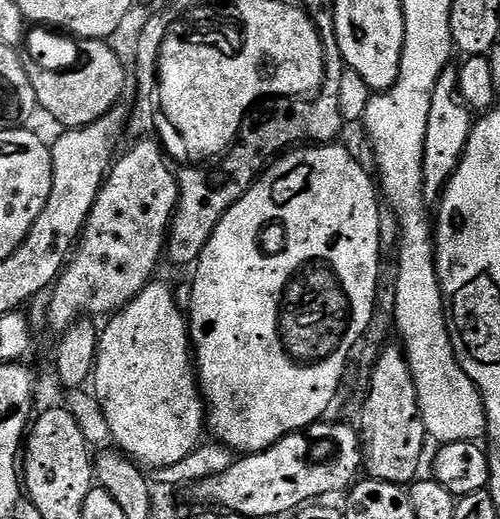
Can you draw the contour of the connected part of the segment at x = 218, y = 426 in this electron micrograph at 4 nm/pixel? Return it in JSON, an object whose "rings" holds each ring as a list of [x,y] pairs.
{"rings":[[[309,144],[304,148],[293,148],[288,152],[282,153],[266,169],[265,173],[252,183],[244,194],[228,211],[222,216],[218,222],[210,239],[207,240],[206,246],[202,250],[202,254],[197,258],[195,263],[195,271],[197,275],[193,278],[193,295],[189,298],[189,310],[187,306],[187,321],[189,323],[189,341],[192,346],[191,353],[195,359],[195,369],[199,375],[199,385],[202,395],[205,399],[207,407],[207,430],[211,435],[214,434],[216,441],[220,445],[228,446],[234,452],[240,452],[242,455],[254,454],[260,450],[271,448],[271,444],[275,444],[283,436],[295,434],[304,431],[305,426],[309,426],[312,422],[317,422],[329,410],[329,405],[337,398],[337,393],[341,390],[341,381],[345,378],[345,365],[349,362],[349,353],[357,346],[357,341],[365,334],[365,329],[373,322],[373,309],[377,306],[377,277],[381,274],[381,210],[382,203],[379,201],[379,190],[375,185],[375,178],[372,173],[369,174],[363,167],[357,163],[357,158],[342,144]]]}

